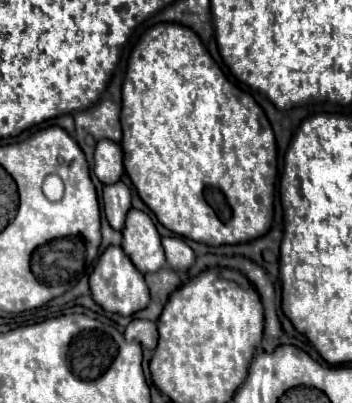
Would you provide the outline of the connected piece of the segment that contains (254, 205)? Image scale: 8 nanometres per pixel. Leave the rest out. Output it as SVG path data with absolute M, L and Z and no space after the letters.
M162 22L154 26L148 34L140 38L136 48L132 50L128 58L128 70L126 78L122 84L122 150L124 150L124 168L126 174L130 176L132 184L138 190L138 196L142 202L156 214L158 222L164 224L168 230L174 234L180 234L184 238L204 242L208 246L222 246L222 244L238 244L238 242L248 242L258 236L264 236L270 228L272 214L274 214L274 184L276 184L276 174L278 174L278 162L276 162L276 142L274 142L274 132L270 128L270 122L264 114L264 110L256 104L256 100L242 92L238 86L234 86L220 66L212 60L208 50L202 46L198 34L182 24L176 22Z

